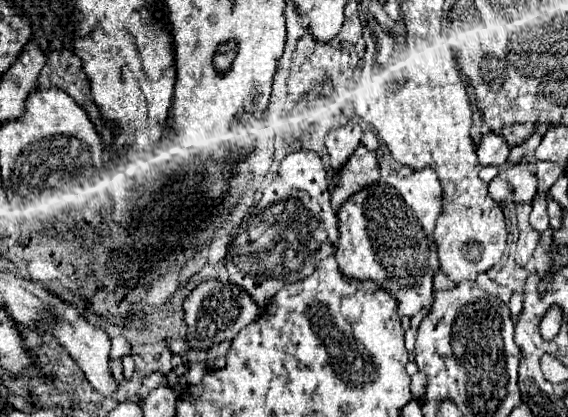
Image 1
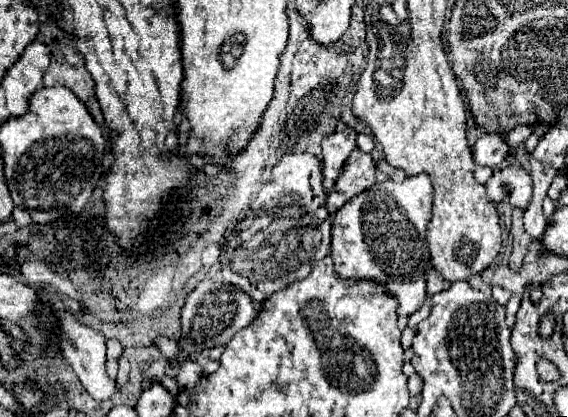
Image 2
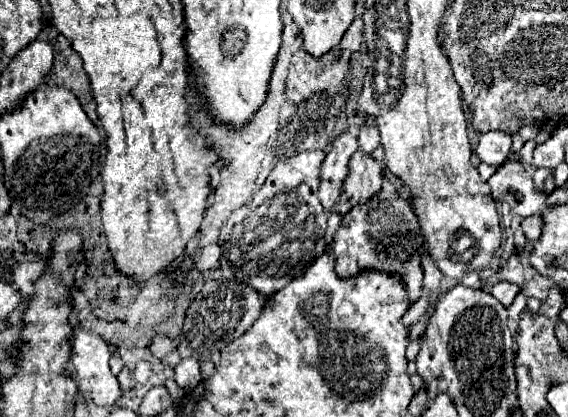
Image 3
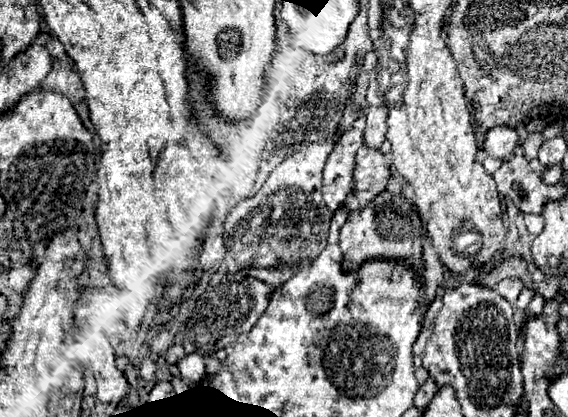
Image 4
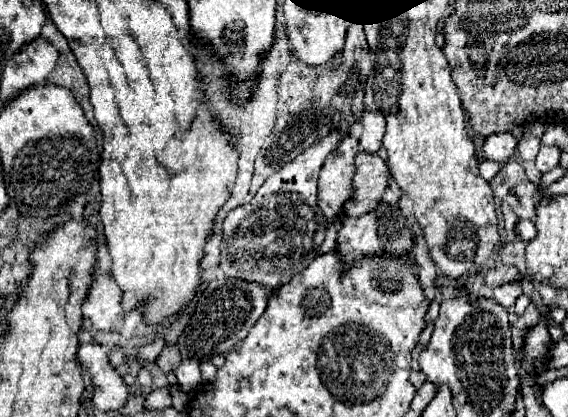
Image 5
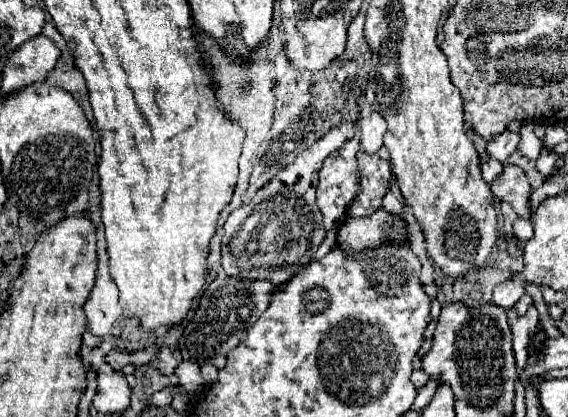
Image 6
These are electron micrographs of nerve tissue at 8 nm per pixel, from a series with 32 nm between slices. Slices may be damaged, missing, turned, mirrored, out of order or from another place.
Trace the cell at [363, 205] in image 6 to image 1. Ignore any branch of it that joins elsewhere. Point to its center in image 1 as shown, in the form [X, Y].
[361, 171]

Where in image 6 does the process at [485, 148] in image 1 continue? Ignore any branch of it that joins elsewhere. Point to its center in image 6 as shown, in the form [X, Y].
[503, 146]

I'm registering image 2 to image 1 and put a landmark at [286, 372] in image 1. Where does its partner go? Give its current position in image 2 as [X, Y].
[281, 374]

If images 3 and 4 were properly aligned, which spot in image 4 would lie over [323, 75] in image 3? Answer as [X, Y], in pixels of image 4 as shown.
[327, 70]

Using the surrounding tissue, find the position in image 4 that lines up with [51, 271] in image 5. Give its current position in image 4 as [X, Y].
[47, 276]

